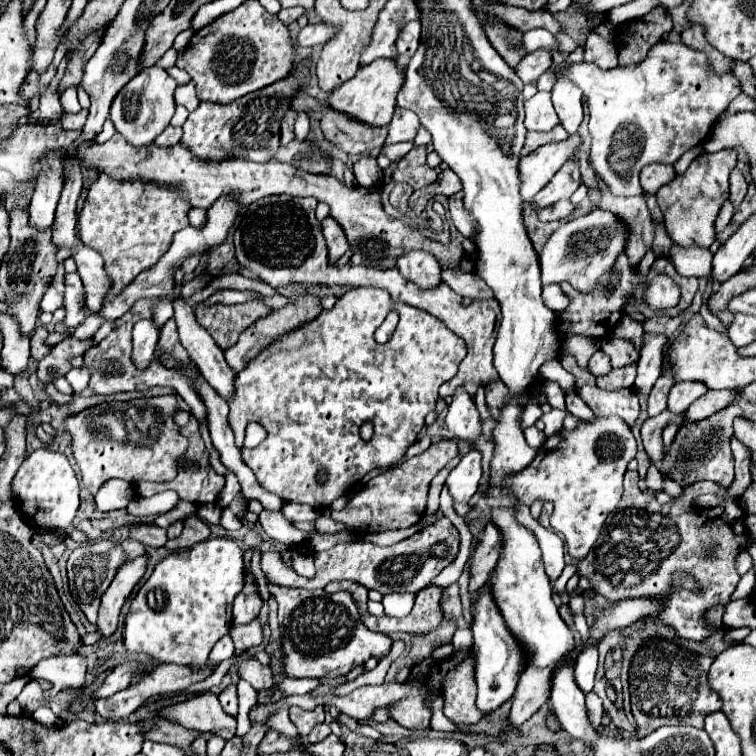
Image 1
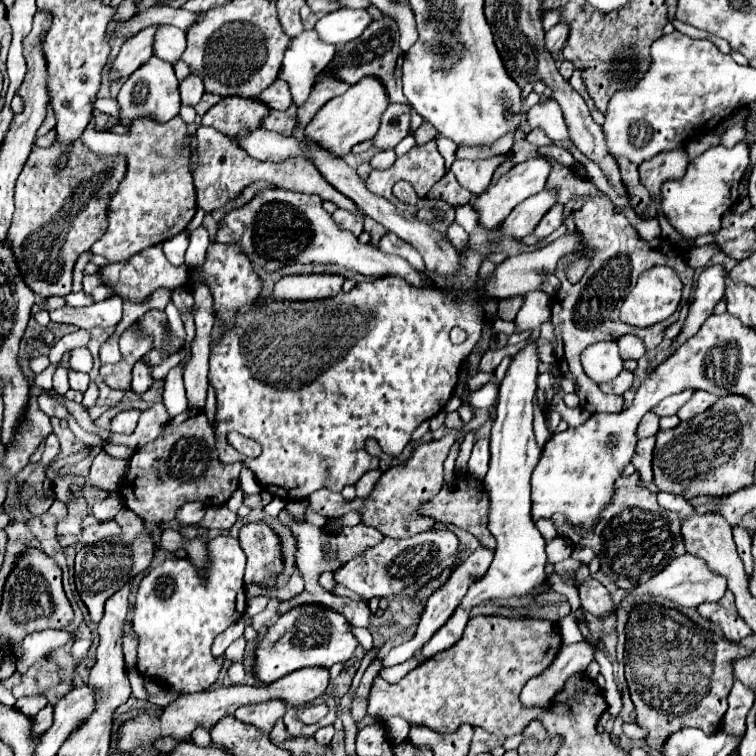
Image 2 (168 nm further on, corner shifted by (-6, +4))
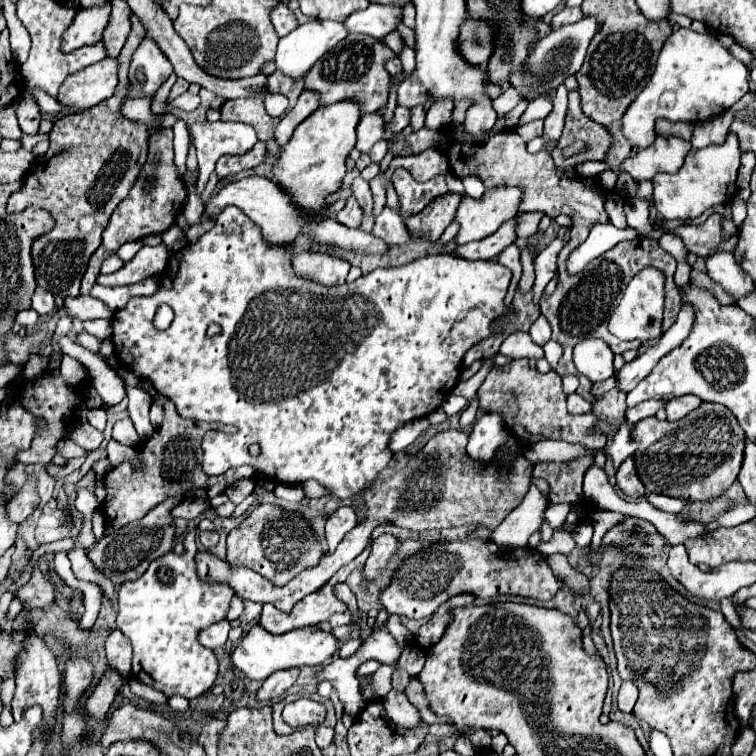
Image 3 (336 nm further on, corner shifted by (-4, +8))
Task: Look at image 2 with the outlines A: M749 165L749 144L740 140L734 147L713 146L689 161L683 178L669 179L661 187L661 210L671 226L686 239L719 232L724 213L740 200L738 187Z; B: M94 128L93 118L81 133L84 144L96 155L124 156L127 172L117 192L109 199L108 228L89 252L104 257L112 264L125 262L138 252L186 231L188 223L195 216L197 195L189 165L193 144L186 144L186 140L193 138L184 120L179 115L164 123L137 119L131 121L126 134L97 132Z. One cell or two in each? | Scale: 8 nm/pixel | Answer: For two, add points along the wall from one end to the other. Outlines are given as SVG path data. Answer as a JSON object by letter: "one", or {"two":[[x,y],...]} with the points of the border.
{"A":"one","B":"one"}

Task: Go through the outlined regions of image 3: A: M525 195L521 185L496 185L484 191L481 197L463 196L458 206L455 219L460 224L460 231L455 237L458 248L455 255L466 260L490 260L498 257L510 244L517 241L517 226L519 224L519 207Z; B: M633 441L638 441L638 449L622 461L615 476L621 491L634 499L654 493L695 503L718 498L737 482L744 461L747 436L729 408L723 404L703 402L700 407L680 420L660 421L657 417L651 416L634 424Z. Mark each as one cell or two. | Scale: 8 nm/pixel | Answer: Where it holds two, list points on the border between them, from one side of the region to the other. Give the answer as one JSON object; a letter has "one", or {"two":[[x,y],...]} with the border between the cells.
{"A":{"two":[[519,213],[506,219],[489,235],[459,245]]},"B":{"two":[[633,454],[639,479],[648,493]]}}

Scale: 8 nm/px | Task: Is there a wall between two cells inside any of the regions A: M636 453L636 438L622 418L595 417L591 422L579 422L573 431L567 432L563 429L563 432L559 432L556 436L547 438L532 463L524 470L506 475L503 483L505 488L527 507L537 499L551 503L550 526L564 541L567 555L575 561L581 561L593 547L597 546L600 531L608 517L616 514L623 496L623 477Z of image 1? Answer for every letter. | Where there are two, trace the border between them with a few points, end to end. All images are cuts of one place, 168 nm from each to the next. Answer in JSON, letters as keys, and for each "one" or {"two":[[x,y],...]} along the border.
{"A":"one"}

